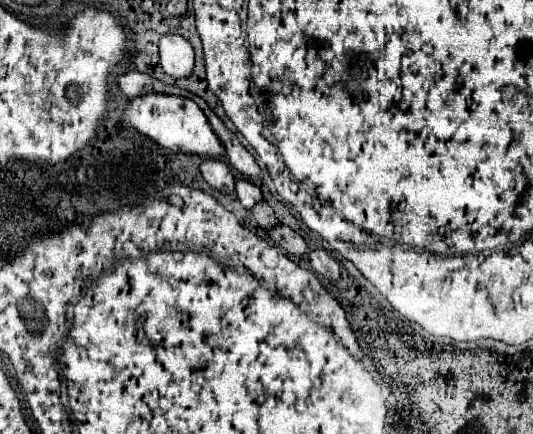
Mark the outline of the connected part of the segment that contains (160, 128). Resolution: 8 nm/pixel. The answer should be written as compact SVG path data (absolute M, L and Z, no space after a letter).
M159 93L137 97L127 105L123 115L123 125L135 127L139 133L151 137L155 143L163 145L165 149L171 149L173 153L191 153L201 157L225 159L225 147L221 145L221 141L217 141L217 135L213 133L205 113L193 99L159 95Z

